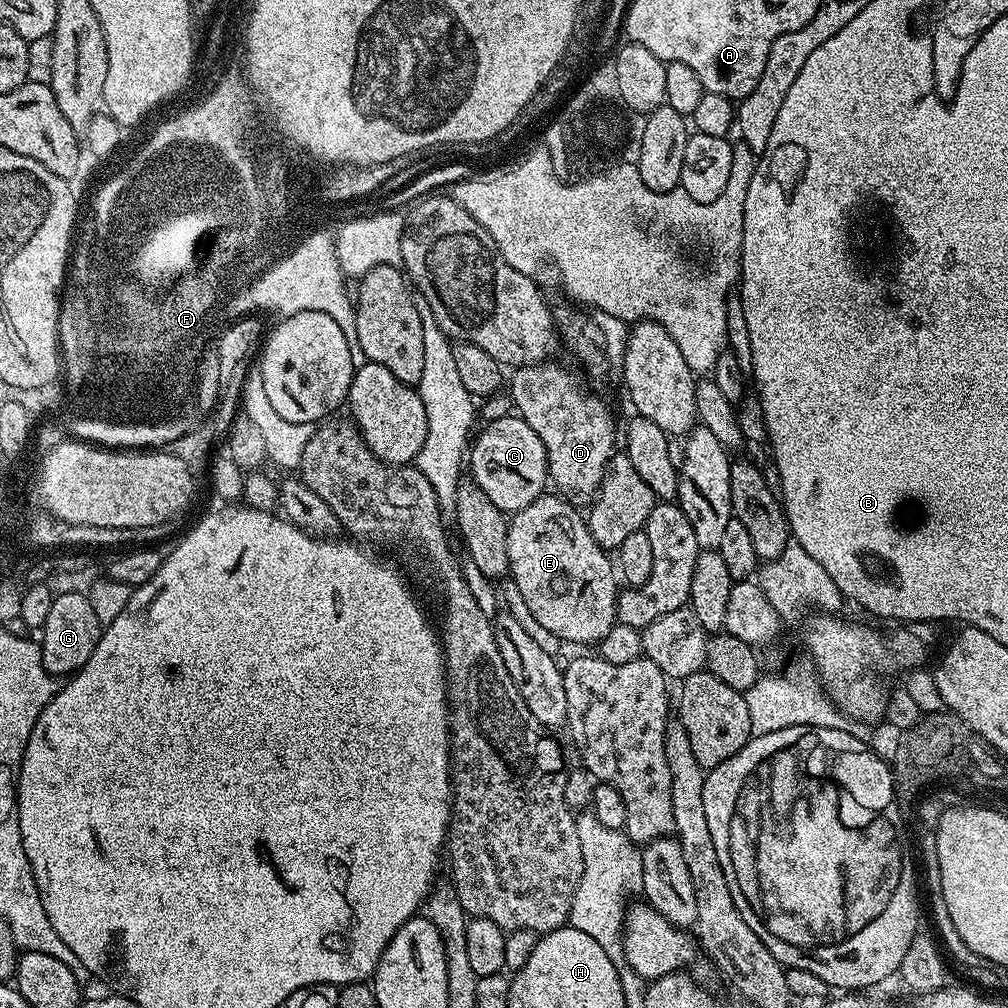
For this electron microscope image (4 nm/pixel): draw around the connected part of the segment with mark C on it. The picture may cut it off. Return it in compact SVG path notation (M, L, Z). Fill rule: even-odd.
M509 414L497 420L490 420L483 426L485 428L481 430L480 437L478 437L478 432L470 444L471 479L475 480L476 485L484 491L486 498L490 498L490 502L494 502L494 506L498 506L498 510L502 510L505 514L511 514L530 506L530 502L545 495L547 488L544 487L549 487L550 484L548 455L546 446L542 446L542 438L538 438L538 434L534 434L534 430L530 430L528 423L519 414Z

